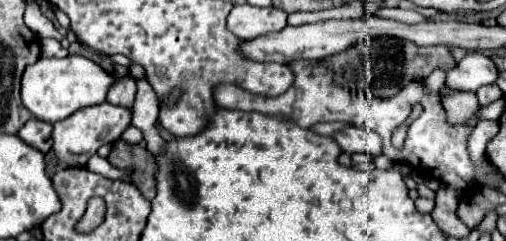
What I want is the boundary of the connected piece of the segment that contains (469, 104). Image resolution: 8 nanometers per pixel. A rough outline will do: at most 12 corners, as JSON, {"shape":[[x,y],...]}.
{"shape":[[474,93],[446,95],[450,125],[466,123],[480,107]]}

